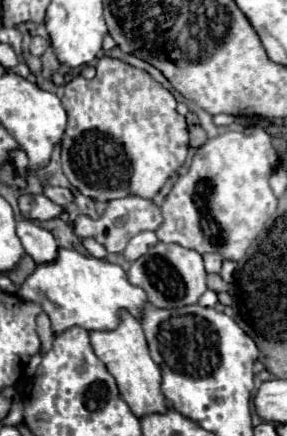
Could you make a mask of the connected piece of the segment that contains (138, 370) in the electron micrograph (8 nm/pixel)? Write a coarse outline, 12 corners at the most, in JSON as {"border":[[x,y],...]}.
{"border":[[143,327],[91,331],[95,355],[137,417],[163,413],[161,371]]}

